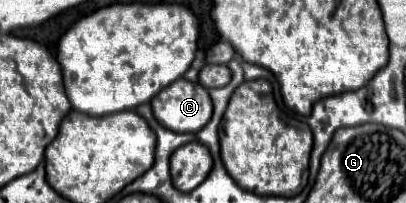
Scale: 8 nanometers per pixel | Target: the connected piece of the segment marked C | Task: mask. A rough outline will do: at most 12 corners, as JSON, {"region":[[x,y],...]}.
{"region":[[180,78],[152,98],[154,118],[198,132],[212,114],[200,84]]}

